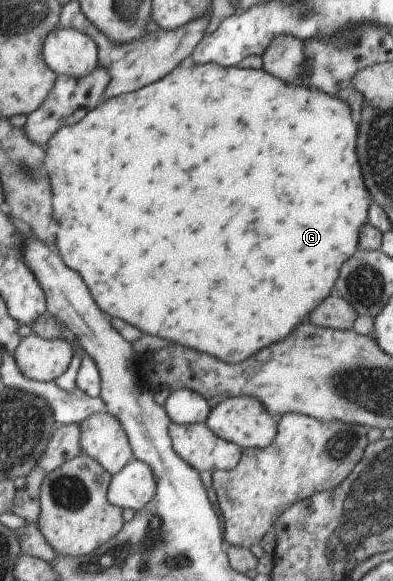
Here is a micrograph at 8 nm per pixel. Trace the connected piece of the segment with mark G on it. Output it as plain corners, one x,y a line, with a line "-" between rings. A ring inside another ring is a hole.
186,58
186,59
185,59
185,60
184,60
184,61
183,61
183,62
182,62
182,63
181,63
181,64
180,64
180,65
179,65
179,66
177,66
177,67
175,67
175,68
174,68
174,69
173,69
173,70
171,70
171,71
170,71
170,72
169,72
169,73
168,73
168,74
167,74
167,75
165,75
165,77
164,77
164,78
161,78
161,79
160,79
160,80
157,80
157,81
156,81
156,82
153,82
153,83
152,83
152,84
149,84
149,85
148,85
148,86
143,86
143,87
140,87
140,89
139,89
139,90
135,90
135,91
134,91
134,92
129,92
129,93
128,93
128,94
121,94
121,95
118,95
118,96
117,96
117,97
115,97
115,98
109,98
109,99
106,99
106,100
103,100
103,101
100,101
100,102
99,102
99,103
98,103
98,104
97,104
97,105
96,105
96,106
95,106
95,107
94,107
94,108
93,108
93,109
92,109
92,110
91,110
91,111
88,111
88,112
87,112
87,113
86,113
86,114
85,114
85,115
84,115
84,116
83,116
83,117
82,117
82,118
81,118
81,121
78,121
78,122
77,122
77,123
74,123
74,124
73,124
73,125
70,125
70,126
65,126
65,127
62,127
62,128
59,128
59,129
58,129
58,130
57,130
57,131
56,131
56,132
55,132
55,133
54,133
54,134
53,134
53,135
52,135
52,136
51,136
51,139
48,139
48,142
47,142
47,143
46,143
46,145
45,145
45,147
46,147
46,150
47,150
47,151
48,151
48,153
47,153
47,154
46,154
46,164
47,164
47,165
48,165
48,171
49,171
49,173
50,173
50,182
51,182
51,183
52,183
52,184
53,184
53,213
54,213
54,214
55,214
55,215
57,215
57,223
60,223
60,231
59,231
59,232
58,232
58,234
57,234
57,247
56,247
56,248
55,248
55,250
56,250
56,251
57,251
57,252
58,252
58,253
59,253
59,256
60,256
60,258
61,258
61,259
62,259
62,260
63,260
63,262
64,262
64,264
65,264
65,265
66,265
66,266
67,266
67,267
68,267
68,268
71,268
71,269
72,269
72,270
75,270
75,271
76,271
76,272
77,272
77,273
78,273
78,274
79,274
79,275
80,275
80,276
81,276
81,277
82,277
82,279
83,279
83,280
84,280
84,281
85,281
85,284
87,284
87,286
88,286
88,287
89,287
89,291
91,291
91,294
92,294
92,298
93,298
93,299
94,299
94,300
95,300
95,302
96,302
96,305
97,305
97,307
99,307
99,308
100,308
100,310
101,310
101,311
102,311
102,312
104,312
104,313
105,313
105,315
106,315
106,316
107,316
107,317
109,317
109,318
111,318
111,317
117,317
117,319
121,319
121,321
125,321
125,323
129,323
129,325
133,325
133,327
136,327
136,328
137,328
137,329
139,329
139,331
140,331
140,333
141,333
141,334
145,334
145,333
146,333
146,334
147,334
147,335
155,335
155,337
161,337
161,339
167,339
167,341
171,341
171,342
173,342
173,344
179,344
179,345
180,345
180,346
183,346
183,347
185,347
185,348
189,348
189,347
191,347
191,349
194,349
194,350
197,350
197,351
198,351
198,352
201,352
201,353
206,353
206,354
209,354
209,355
212,355
212,356
213,356
213,357
216,357
216,358
217,358
217,359
218,359
218,360
221,360
221,361
222,361
222,362
225,362
225,363
226,363
226,364
236,364
236,363
239,363
239,362
240,362
240,361
243,361
243,360
244,360
244,359
247,359
247,358
248,358
248,357
249,357
249,356
250,356
250,355
253,355
253,354
255,354
255,353
257,353
257,352
258,352
258,351
259,351
259,350
263,350
263,349
264,349
264,347
267,347
267,345
271,345
271,343
277,343
277,341
283,341
283,339
285,339
285,337
287,337
287,335
289,335
289,333
291,333
291,331
295,331
295,330
296,330
296,329
297,329
297,325
299,325
299,323
301,323
301,321
303,321
303,317
305,317
305,315
307,315
307,313
309,313
309,311
313,311
313,310
315,310
315,309
316,309
316,307
317,307
317,306
319,306
319,305
320,305
320,303
321,303
321,302
323,302
323,301
324,301
324,299
325,299
325,298
327,298
327,297
328,297
328,295
329,295
329,293
331,293
331,287
333,287
333,283
335,283
335,279
337,279
337,276
338,276
338,271
339,271
339,270
340,270
340,267
341,267
341,265
343,265
343,262
345,262
345,261
346,261
346,260
348,260
348,259
349,259
349,258
351,258
351,257
352,257
352,255
353,255
353,254
355,254
355,253
356,253
356,251
357,251
357,249
356,249
356,247
357,247
357,242
358,242
358,233
359,233
359,228
360,228
360,227
361,227
361,226
362,226
362,225
363,225
363,224
365,224
365,223
367,223
367,221
368,221
368,211
369,211
369,209
370,209
370,204
371,204
371,203
372,203
372,200
371,200
371,199
370,199
370,195
369,195
369,194
368,194
368,191
367,191
367,190
366,190
366,187
365,187
365,186
364,186
364,183
363,183
363,178
362,178
362,175
361,175
361,170
360,170
360,167
359,167
359,164
358,164
358,161
357,161
357,156
356,156
356,139
357,139
357,132
358,132
358,131
357,131
357,126
356,126
356,124
357,124
357,122
356,122
356,121
354,121
354,120
353,120
353,119
352,119
352,116
351,116
351,111
350,111
350,107
349,107
349,106
348,106
348,103
345,103
345,100
342,100
342,99
339,99
339,98
338,98
338,97
337,97
337,96
330,96
330,95
329,95
329,94
327,94
327,93
325,93
325,92
323,92
323,91
319,91
319,90
317,90
317,89
313,89
313,88
309,88
309,87
306,87
306,86
305,86
305,85
301,85
301,84
289,84
289,83
287,83
287,82
284,82
284,81
283,81
283,80
280,80
280,79
277,79
277,76
272,76
272,75
269,75
269,72
266,72
266,71
265,71
265,70
263,70
263,69
260,69
260,70
254,70
254,69
239,69
239,68
237,68
237,67
236,67
236,66
229,66
229,67
223,67
223,66
221,66
221,65
220,65
220,64
216,64
216,63
213,63
213,62
209,62
209,63
206,63
206,64
203,64
203,63
197,63
197,62
195,62
195,61
194,61
194,60
192,60
192,59
191,59
191,58

